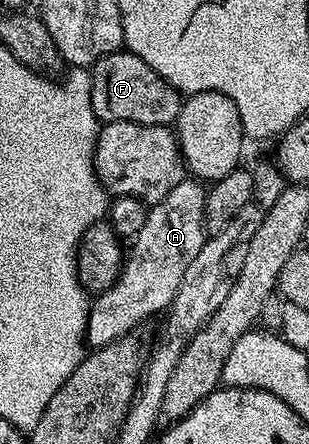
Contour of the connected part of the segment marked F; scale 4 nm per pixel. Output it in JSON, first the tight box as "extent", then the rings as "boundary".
{"extent":[89,50,181,126],"boundary":[[[120,50],[105,54],[92,64],[89,69],[91,77],[91,105],[95,117],[101,122],[120,120],[137,122],[145,126],[165,124],[174,125],[181,105],[181,93],[161,74],[157,74],[140,56]]]}

